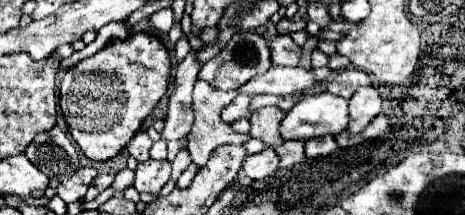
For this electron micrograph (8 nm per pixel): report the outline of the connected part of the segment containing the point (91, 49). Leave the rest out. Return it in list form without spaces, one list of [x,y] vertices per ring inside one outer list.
[[[125,21],[111,22],[101,28],[101,30],[97,32],[96,39],[86,45],[83,50],[75,51],[71,57],[63,59],[60,64],[60,69],[67,70],[75,66],[79,61],[103,49],[113,38],[125,40],[127,36]]]

